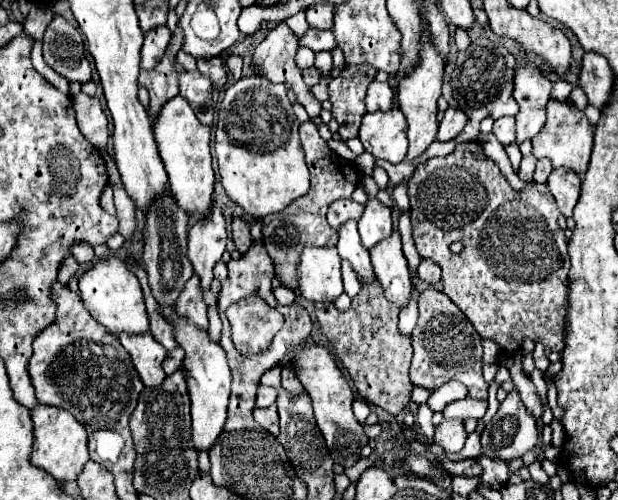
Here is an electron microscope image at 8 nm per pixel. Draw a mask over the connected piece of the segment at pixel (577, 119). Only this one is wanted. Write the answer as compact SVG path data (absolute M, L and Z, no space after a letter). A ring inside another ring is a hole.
M567 97L565 101L551 99L547 103L547 121L541 133L537 133L531 141L533 141L533 155L537 159L545 157L553 163L553 167L573 169L577 175L583 175L587 171L593 149L593 125L585 117L585 113L575 107L571 97Z

